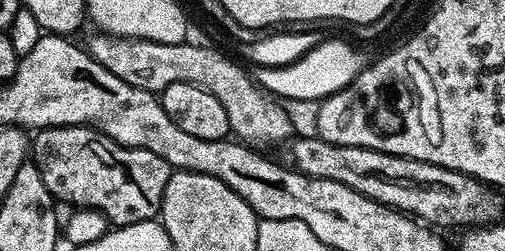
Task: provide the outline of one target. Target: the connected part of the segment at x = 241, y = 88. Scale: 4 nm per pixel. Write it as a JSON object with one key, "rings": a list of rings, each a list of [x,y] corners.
{"rings":[[[92,32],[86,43],[88,54],[102,68],[114,72],[118,80],[126,80],[134,88],[142,88],[146,92],[159,95],[161,90],[167,88],[175,82],[185,82],[186,84],[198,84],[198,88],[206,88],[212,96],[221,101],[226,108],[226,116],[230,116],[230,131],[239,141],[245,144],[260,144],[256,142],[284,142],[287,143],[293,137],[292,118],[279,106],[272,94],[265,92],[250,77],[249,71],[244,71],[236,62],[231,62],[224,54],[219,54],[211,45],[191,46],[185,41],[178,44],[162,44],[161,42],[151,42],[141,38],[115,38],[112,34],[103,32]]]}

